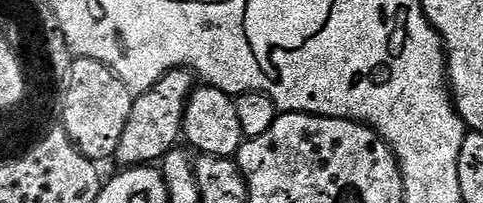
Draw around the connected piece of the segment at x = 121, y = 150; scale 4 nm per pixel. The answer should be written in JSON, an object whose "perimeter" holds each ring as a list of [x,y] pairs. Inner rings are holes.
{"perimeter":[[[172,69],[150,87],[150,91],[139,94],[130,107],[130,119],[126,119],[126,131],[118,142],[115,164],[120,167],[144,167],[159,162],[172,149],[177,148],[184,128],[184,107],[194,88],[194,77],[189,70]]]}

